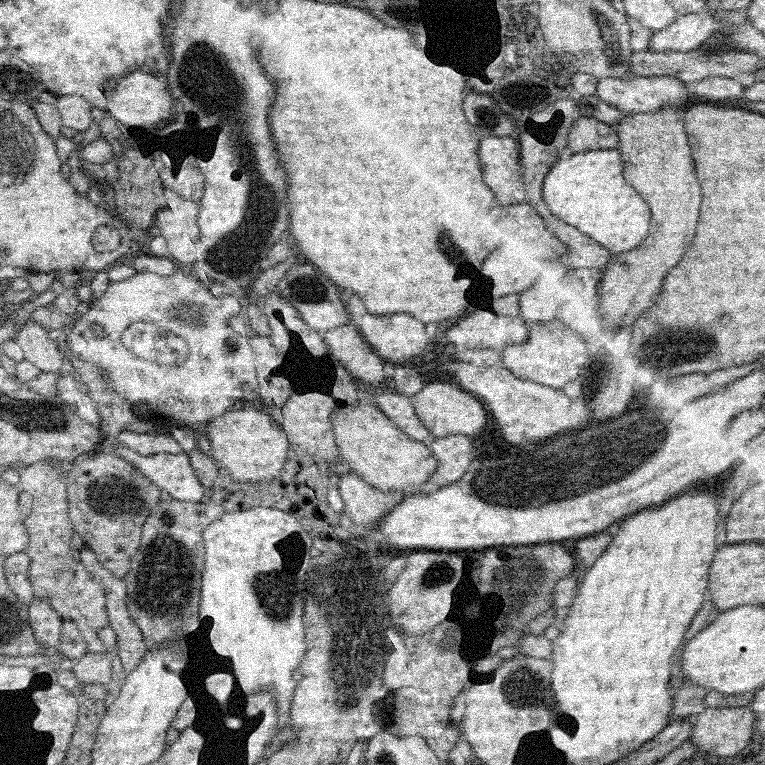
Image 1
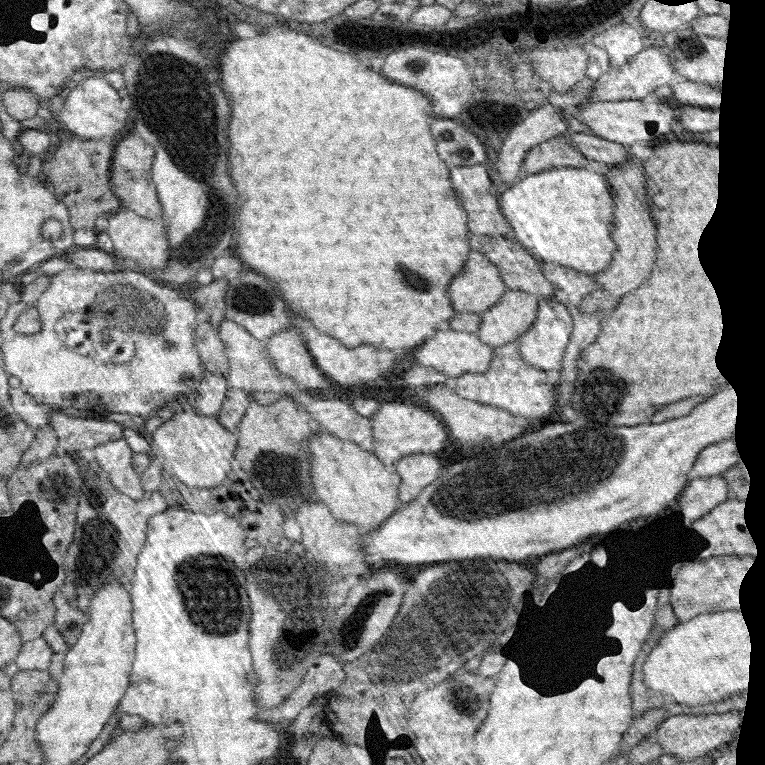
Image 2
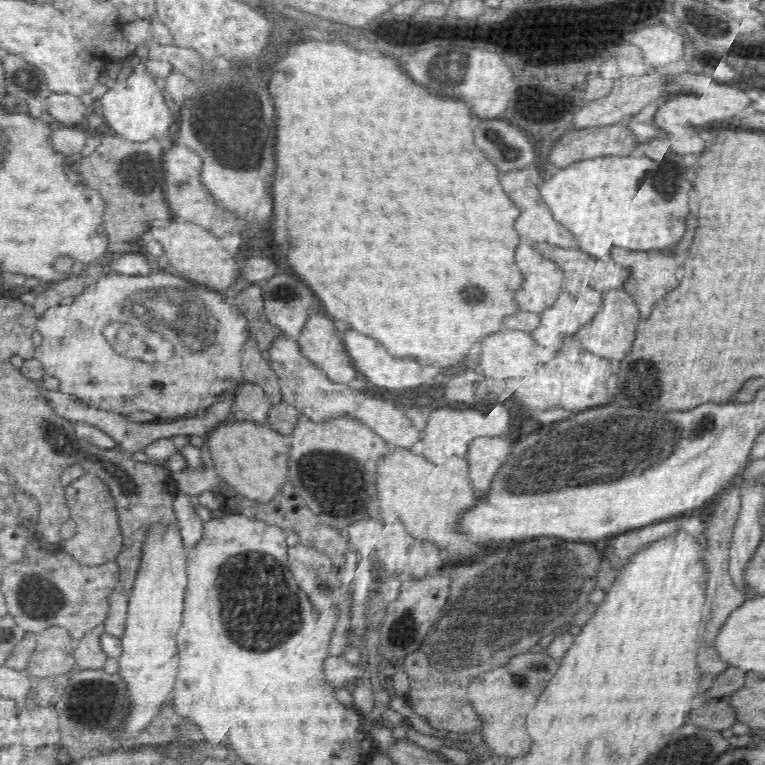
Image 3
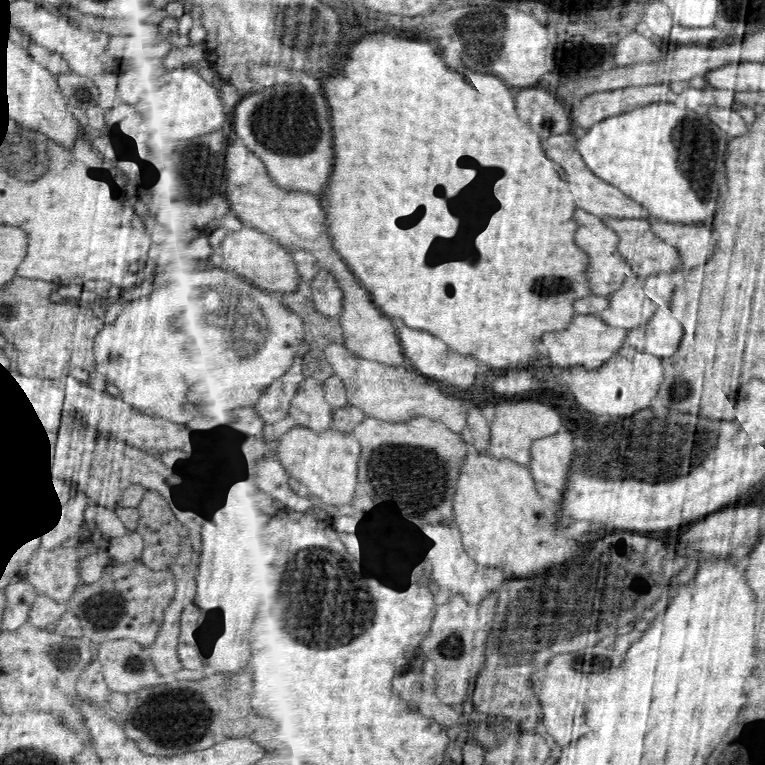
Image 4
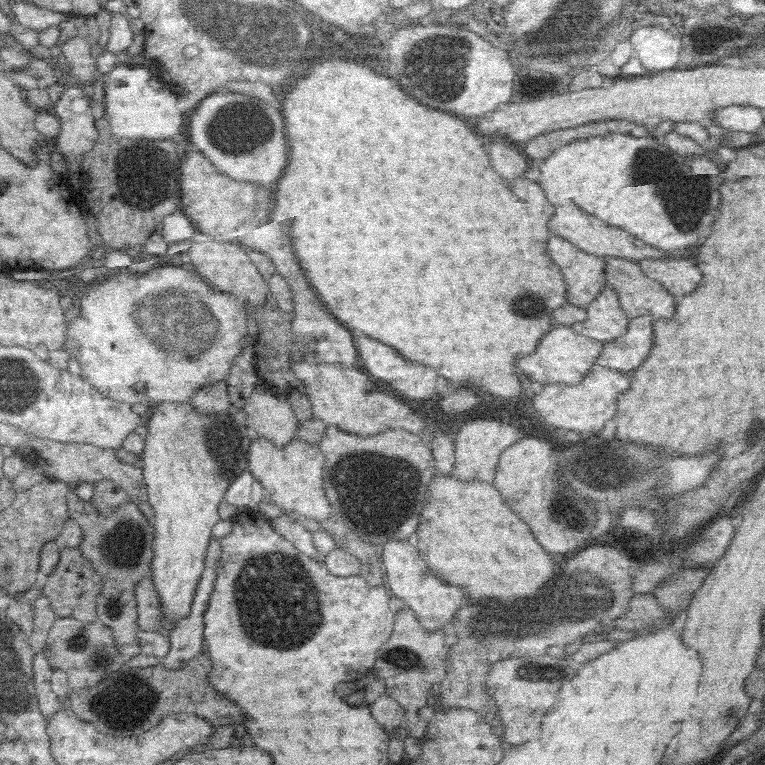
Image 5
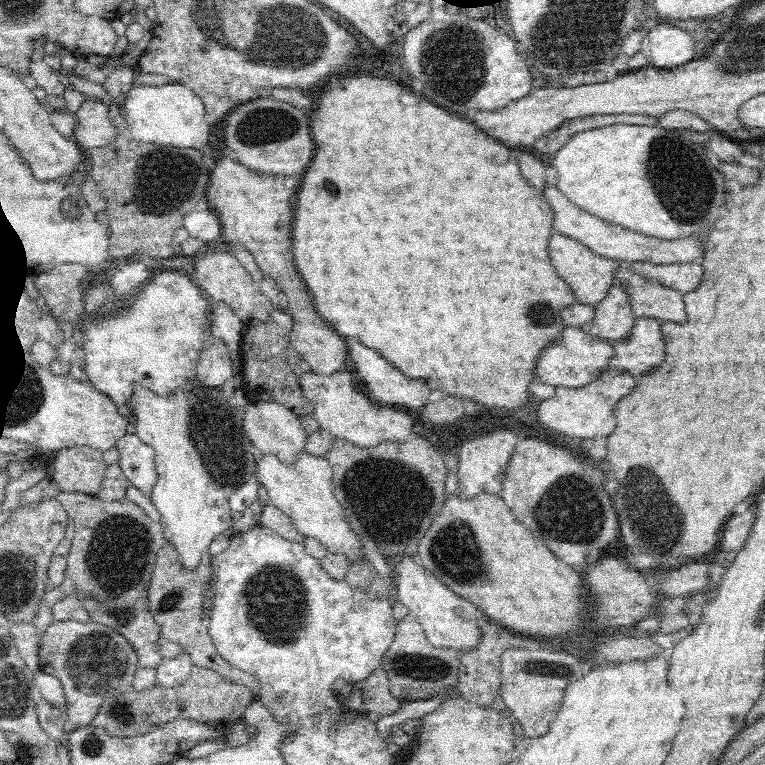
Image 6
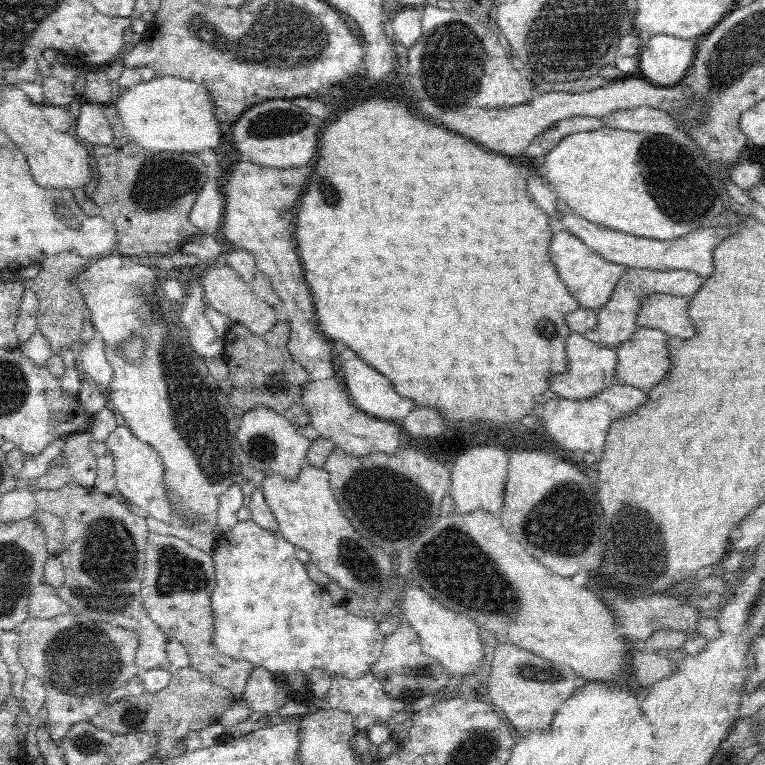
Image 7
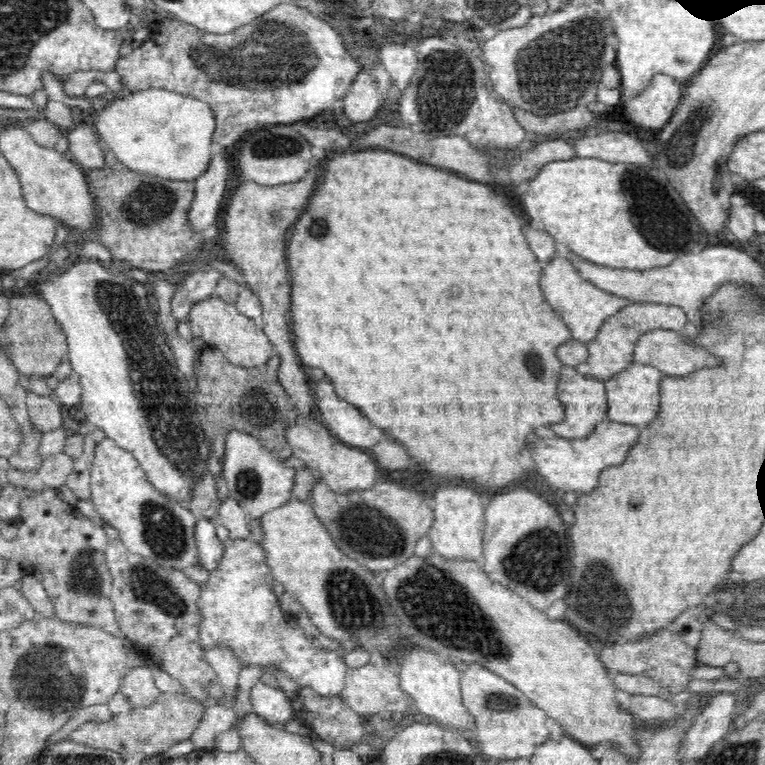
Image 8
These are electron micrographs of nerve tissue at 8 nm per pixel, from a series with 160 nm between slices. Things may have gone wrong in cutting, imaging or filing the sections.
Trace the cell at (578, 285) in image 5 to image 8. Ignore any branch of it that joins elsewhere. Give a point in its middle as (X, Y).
(582, 306)

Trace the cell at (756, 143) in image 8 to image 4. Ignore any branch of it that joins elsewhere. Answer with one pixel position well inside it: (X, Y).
(742, 77)

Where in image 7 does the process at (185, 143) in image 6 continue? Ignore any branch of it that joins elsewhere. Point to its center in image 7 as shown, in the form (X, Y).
(165, 113)

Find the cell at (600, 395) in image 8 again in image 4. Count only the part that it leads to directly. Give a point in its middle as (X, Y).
(587, 342)

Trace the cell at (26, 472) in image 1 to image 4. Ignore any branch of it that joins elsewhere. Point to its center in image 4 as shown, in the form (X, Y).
(130, 601)

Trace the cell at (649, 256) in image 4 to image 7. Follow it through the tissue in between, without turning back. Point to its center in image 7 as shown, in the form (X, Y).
(670, 313)

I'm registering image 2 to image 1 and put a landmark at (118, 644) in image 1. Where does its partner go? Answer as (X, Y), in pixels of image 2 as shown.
(54, 635)

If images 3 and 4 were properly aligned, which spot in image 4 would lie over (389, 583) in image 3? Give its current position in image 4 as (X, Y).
(444, 586)

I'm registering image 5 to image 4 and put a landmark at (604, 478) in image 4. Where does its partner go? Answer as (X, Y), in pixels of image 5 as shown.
(559, 487)

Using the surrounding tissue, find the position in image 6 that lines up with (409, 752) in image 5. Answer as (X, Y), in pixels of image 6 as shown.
(412, 753)

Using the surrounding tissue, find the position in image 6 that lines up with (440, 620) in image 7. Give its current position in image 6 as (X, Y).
(452, 618)

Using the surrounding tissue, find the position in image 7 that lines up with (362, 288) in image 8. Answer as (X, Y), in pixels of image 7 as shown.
(380, 264)

